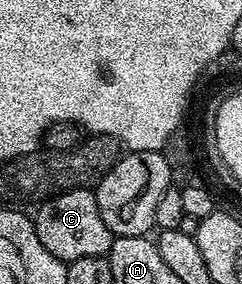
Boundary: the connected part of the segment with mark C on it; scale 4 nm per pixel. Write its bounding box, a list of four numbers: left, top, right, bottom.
[34,188,114,262]

